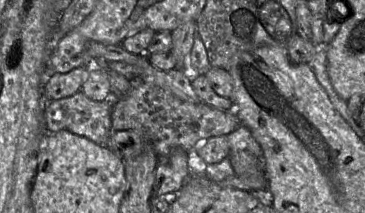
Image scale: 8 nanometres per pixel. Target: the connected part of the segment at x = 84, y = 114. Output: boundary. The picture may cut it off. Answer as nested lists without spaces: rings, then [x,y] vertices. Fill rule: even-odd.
[[[81,90],[58,100],[47,100],[44,109],[47,133],[68,130],[107,146],[111,128],[112,101],[95,101]]]

